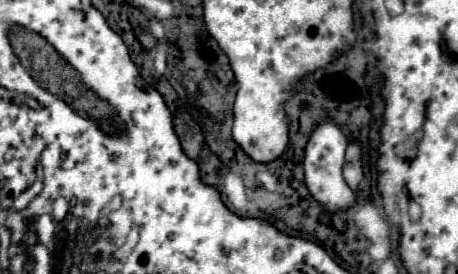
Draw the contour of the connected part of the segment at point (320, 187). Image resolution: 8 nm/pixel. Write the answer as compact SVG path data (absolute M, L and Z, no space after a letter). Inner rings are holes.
M323 119L321 123L317 123L305 145L303 157L305 184L313 198L319 201L327 211L345 209L345 207L353 205L353 201L355 201L355 193L347 187L342 173L347 145L349 143L347 143L345 135L331 119ZM333 179L335 179L335 185L333 185Z

